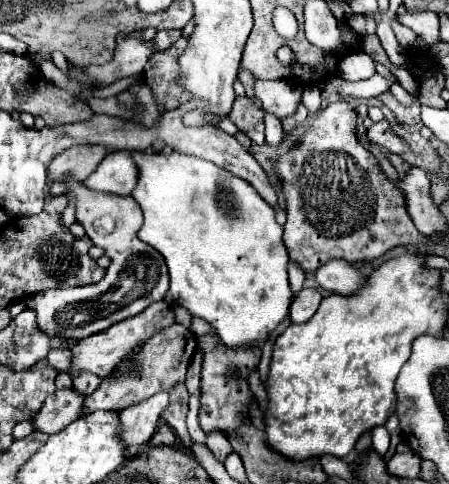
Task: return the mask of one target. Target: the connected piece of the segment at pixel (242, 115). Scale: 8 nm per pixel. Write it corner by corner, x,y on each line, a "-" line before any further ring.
237,96
229,112
229,120
255,144
265,144
263,134
263,110
251,102
247,96

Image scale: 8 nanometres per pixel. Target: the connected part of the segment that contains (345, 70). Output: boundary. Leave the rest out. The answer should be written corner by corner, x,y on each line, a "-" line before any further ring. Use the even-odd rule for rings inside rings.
359,50
351,52
341,58
339,74
343,80
349,80
349,82
371,78
375,74
375,62
365,52
359,52

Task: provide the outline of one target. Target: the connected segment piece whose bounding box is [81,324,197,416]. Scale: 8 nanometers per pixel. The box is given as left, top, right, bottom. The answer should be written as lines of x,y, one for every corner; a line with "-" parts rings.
171,324
167,328
161,328
145,346
143,350
137,354
135,358
135,372
123,372
119,368
117,374
113,374
113,378
105,378
99,388
85,398
83,402
83,410
81,416
97,412
97,410
123,410
129,408
133,404
139,404
147,398
151,398
157,392
169,390
173,388
177,382
185,380
185,372
189,368
191,356
197,350
197,338
189,328
183,328
179,324

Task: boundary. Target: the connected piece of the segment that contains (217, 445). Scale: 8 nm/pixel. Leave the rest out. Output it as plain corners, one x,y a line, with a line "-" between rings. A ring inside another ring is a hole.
209,432
207,434
207,448
215,454
217,460
225,460
227,454
231,452
231,444
227,444
227,440
223,440
223,434
221,432

